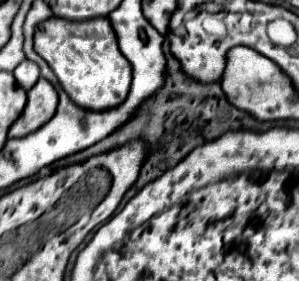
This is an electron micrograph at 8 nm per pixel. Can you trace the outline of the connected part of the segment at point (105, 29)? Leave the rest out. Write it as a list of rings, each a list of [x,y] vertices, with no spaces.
[[[61,18],[47,20],[35,32],[35,52],[49,64],[67,96],[81,108],[115,108],[129,94],[131,64],[119,52],[117,38],[109,18],[83,22],[67,22]]]

